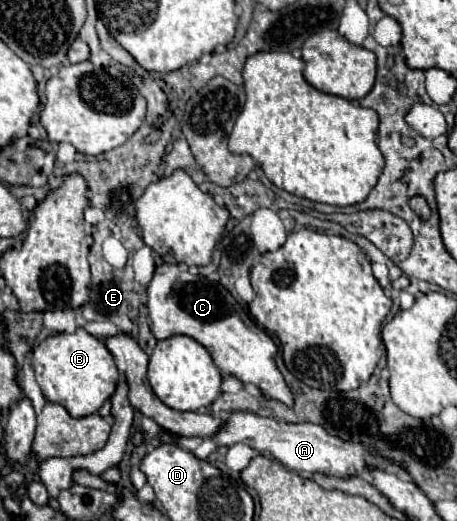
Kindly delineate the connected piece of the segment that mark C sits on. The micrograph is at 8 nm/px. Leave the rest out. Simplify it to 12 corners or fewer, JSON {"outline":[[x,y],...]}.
{"outline":[[155,269],[157,339],[189,335],[223,375],[289,407],[277,345],[223,285]]}

